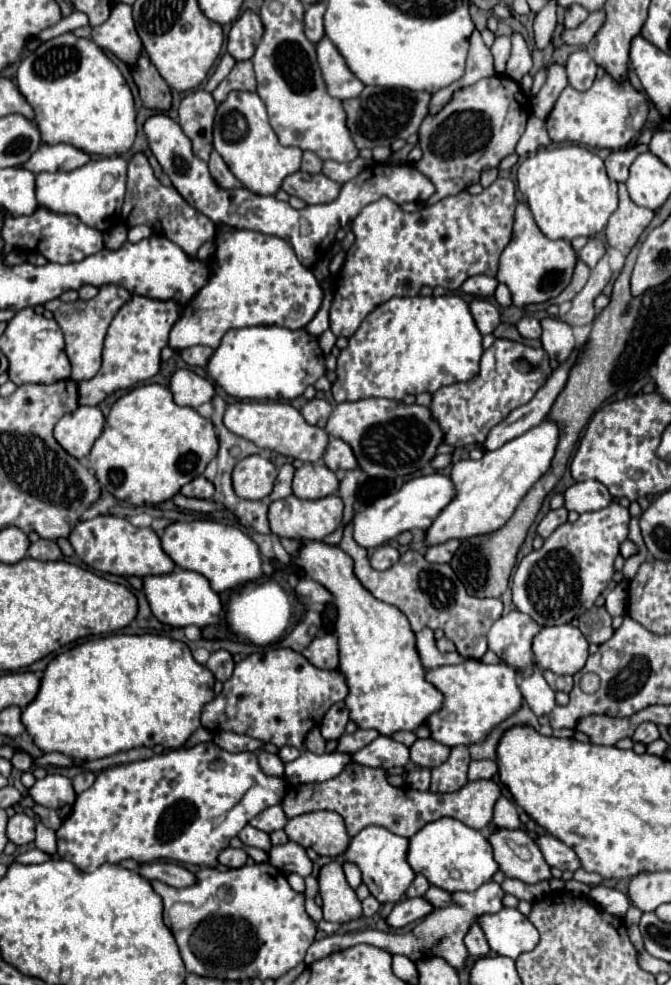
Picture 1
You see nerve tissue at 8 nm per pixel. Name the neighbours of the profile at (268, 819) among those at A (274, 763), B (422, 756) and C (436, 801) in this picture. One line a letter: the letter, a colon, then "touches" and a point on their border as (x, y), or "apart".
A: apart
B: apart
C: touches (283, 811)

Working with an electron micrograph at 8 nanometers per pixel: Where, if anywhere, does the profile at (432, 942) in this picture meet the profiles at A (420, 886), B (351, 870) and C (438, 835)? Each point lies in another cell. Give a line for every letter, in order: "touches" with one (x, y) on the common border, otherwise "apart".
A: apart
B: apart
C: touches (471, 890)

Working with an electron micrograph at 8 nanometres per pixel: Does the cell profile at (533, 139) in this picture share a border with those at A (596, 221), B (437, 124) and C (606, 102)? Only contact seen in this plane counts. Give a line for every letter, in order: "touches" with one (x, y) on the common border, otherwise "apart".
A: touches (536, 151)
B: touches (523, 132)
C: touches (548, 132)

